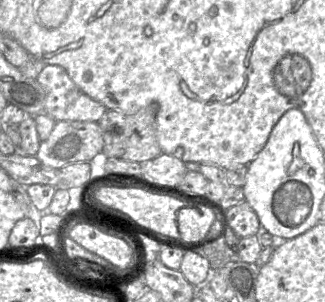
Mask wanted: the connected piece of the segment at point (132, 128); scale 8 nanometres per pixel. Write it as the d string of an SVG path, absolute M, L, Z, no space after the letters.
M151 103L135 114L124 114L118 110L107 110L98 121L104 141L103 155L106 158L117 158L138 163L149 161L159 156L162 151L156 137L157 112L157 103Z

